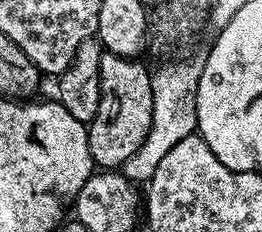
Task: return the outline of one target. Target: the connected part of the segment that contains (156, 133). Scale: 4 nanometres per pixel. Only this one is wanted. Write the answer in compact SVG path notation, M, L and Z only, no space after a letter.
M174 61L161 62L160 68L152 71L152 96L154 97L154 109L152 110L152 120L150 121L150 133L146 133L146 141L142 141L142 145L138 149L138 153L134 153L134 157L130 157L130 161L126 161L122 168L125 177L132 180L133 184L144 185L149 179L154 177L154 169L158 169L158 161L162 161L162 157L166 157L166 153L170 153L170 149L174 149L174 145L178 145L178 141L182 141L182 137L190 137L197 134L196 129L196 94L198 93L198 81L200 80L201 64L196 63L170 63Z

